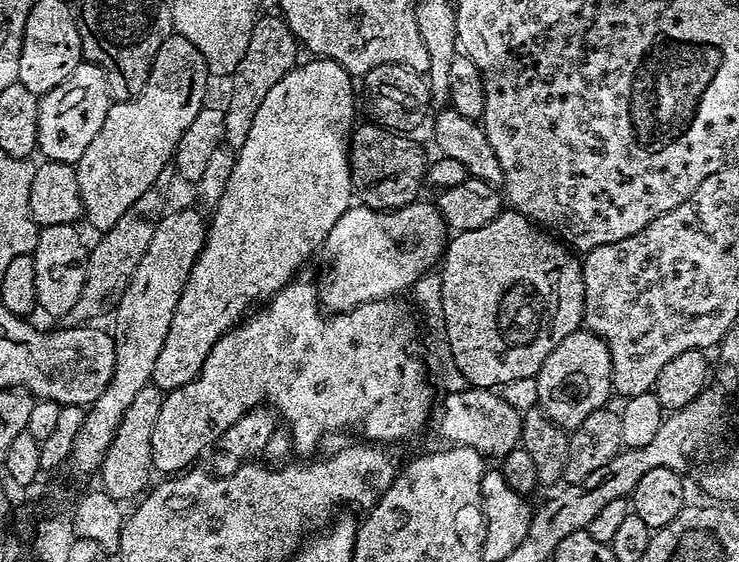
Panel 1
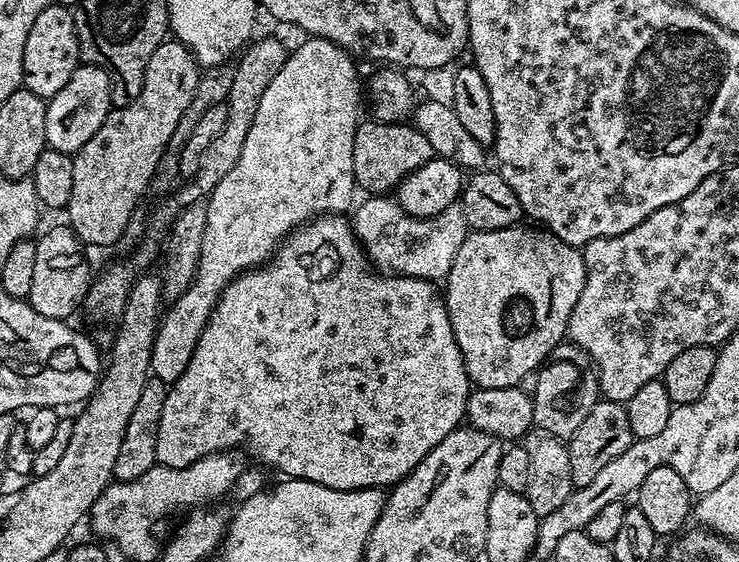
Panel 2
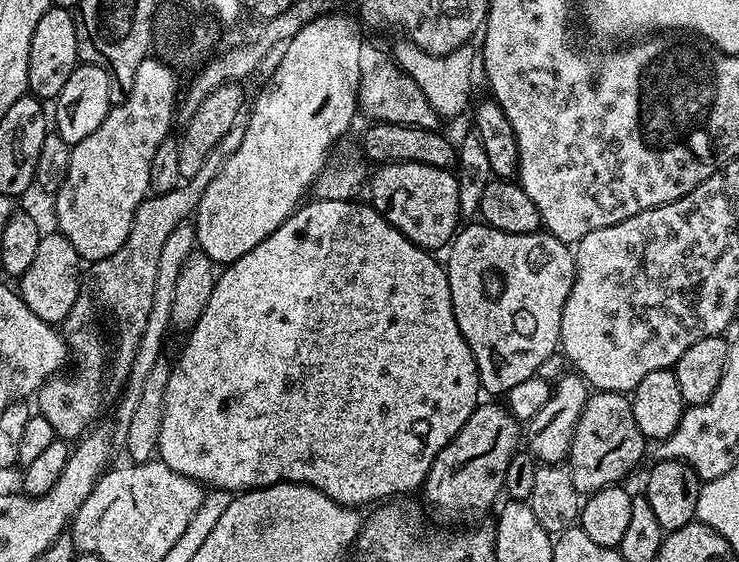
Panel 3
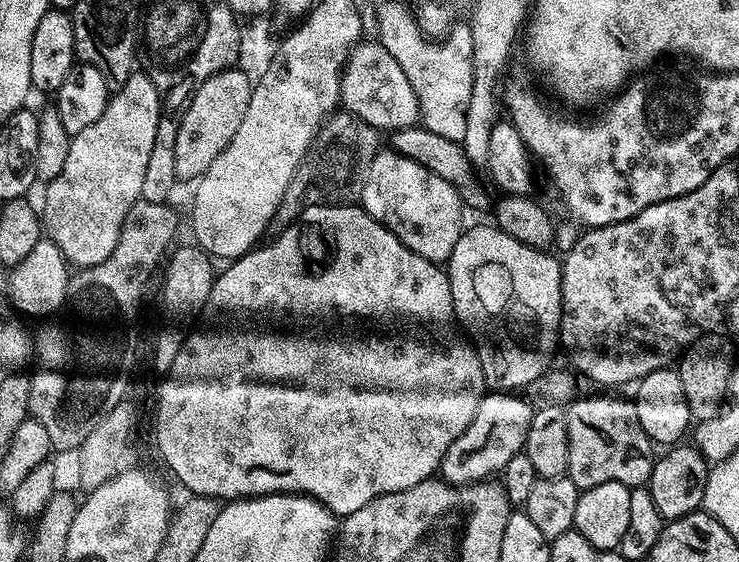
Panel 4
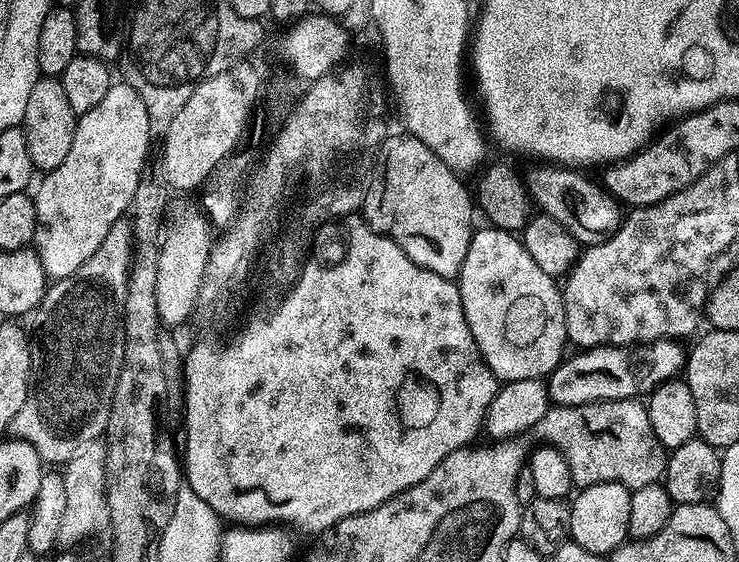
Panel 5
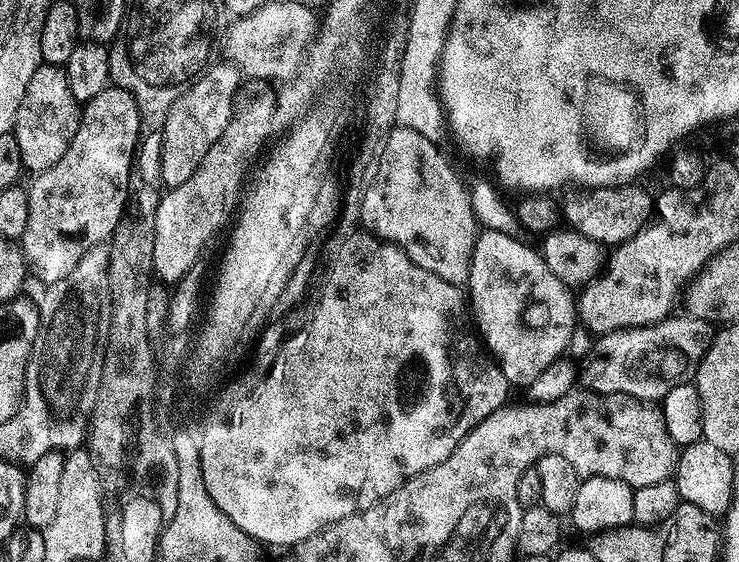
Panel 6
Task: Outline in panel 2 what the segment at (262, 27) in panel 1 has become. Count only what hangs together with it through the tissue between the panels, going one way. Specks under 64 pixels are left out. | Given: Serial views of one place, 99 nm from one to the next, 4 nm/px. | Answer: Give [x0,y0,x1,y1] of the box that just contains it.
[152,40,289,233]

